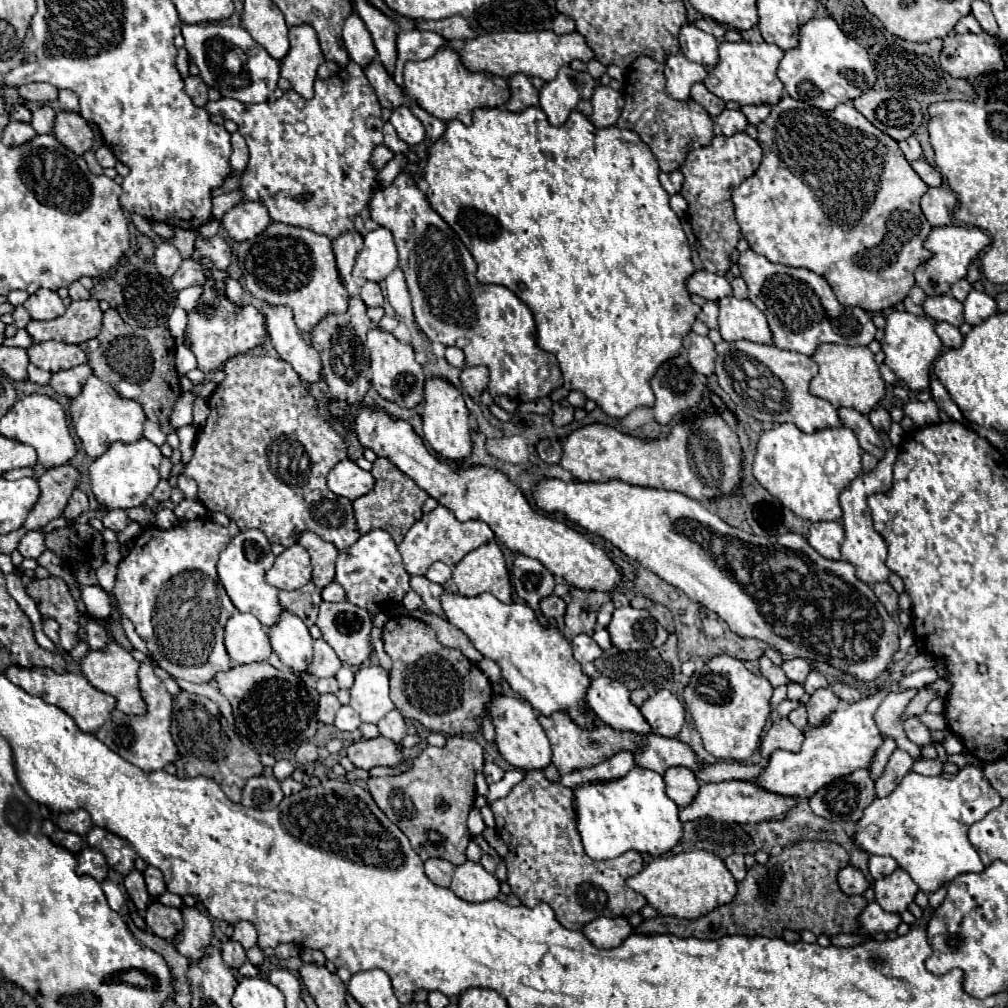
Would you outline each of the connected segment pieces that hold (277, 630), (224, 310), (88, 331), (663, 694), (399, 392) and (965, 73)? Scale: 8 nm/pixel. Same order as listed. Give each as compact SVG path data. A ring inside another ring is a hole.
M284 611L278 623L268 629L268 637L274 653L286 667L300 675L308 671L308 663L312 659L312 637L308 627L296 615Z
M212 281L206 283L202 301L204 303L216 301L214 315L202 317L200 313L188 313L188 333L190 333L190 339L192 339L192 353L198 359L198 369L204 371L204 373L216 371L230 357L246 353L248 349L260 345L264 341L264 333L266 333L264 315L260 311L256 311L252 305L250 307L236 307L234 303L228 301L228 297L216 297L212 285L214 285Z
M94 297L86 301L80 299L72 301L62 317L52 321L30 321L26 329L32 335L34 343L54 339L80 345L88 339L98 337L98 331L102 329L102 311Z
M660 689L640 707L652 731L662 737L678 737L684 725L684 705L666 689Z
M374 327L368 331L366 347L370 349L370 371L372 371L372 387L388 401L398 403L400 407L416 407L422 399L424 387L424 371L414 359L412 345L400 343L392 333Z
M950 33L944 37L940 63L952 77L978 77L992 71L1004 71L998 39L988 33Z

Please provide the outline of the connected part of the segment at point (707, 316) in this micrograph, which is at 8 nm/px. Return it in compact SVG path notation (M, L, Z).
M690 295L690 299L702 307L702 311L698 313L698 319L702 323L706 323L710 329L718 329L718 305L714 301L702 299L700 295Z

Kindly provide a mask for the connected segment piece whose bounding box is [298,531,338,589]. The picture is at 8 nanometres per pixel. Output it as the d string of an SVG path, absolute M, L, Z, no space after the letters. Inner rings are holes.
M310 531L300 533L298 545L302 545L310 555L310 561L314 567L312 583L318 589L324 589L328 583L334 581L334 563L338 557L338 549L332 543L320 539L316 533L310 533Z

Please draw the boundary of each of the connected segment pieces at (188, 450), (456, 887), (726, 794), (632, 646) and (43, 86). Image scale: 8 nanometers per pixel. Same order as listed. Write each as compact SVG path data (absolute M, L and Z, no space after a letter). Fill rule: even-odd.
M188 425L176 431L176 435L180 437L180 453L182 453L182 465L186 467L194 455L194 439L196 439L196 427Z
M466 861L456 867L450 889L464 901L480 903L496 899L496 895L500 893L500 883L480 863Z
M722 781L702 785L694 801L686 807L680 807L678 817L682 819L682 823L700 817L710 817L714 821L726 821L726 823L760 823L768 819L782 819L784 813L796 803L798 799L768 793L750 781Z
M630 605L618 607L612 613L612 621L608 623L608 633L612 643L620 651L640 651L652 649L654 639L658 635L654 621L650 619L646 609L634 609Z
M26 83L18 87L18 93L24 101L30 103L48 103L58 97L58 89L50 83Z

